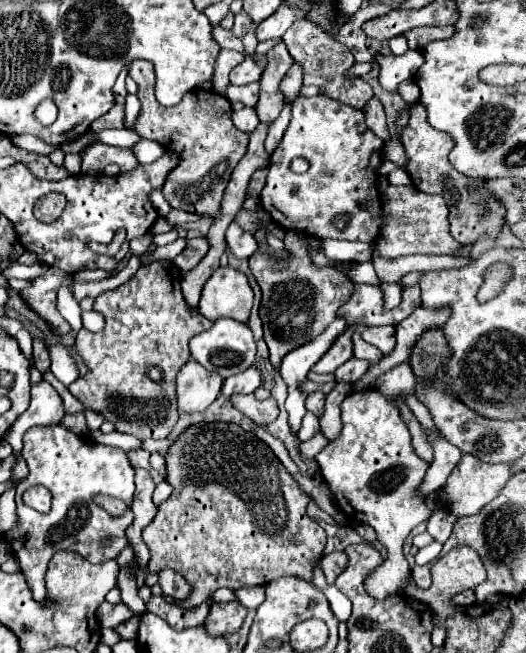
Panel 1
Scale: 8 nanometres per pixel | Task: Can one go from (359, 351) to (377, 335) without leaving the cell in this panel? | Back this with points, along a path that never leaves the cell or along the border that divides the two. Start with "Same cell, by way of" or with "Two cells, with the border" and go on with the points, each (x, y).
Two cells, with the border (360, 330), (362, 338), (366, 342), (369, 342), (371, 345), (374, 345), (378, 350), (380, 350), (383, 356)

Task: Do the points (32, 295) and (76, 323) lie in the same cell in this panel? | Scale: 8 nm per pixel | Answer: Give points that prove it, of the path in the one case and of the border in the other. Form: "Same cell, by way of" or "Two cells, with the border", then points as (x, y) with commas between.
Two cells, with the border (71, 277), (60, 286), (57, 293), (57, 309), (60, 311), (63, 319), (68, 322), (71, 329)

